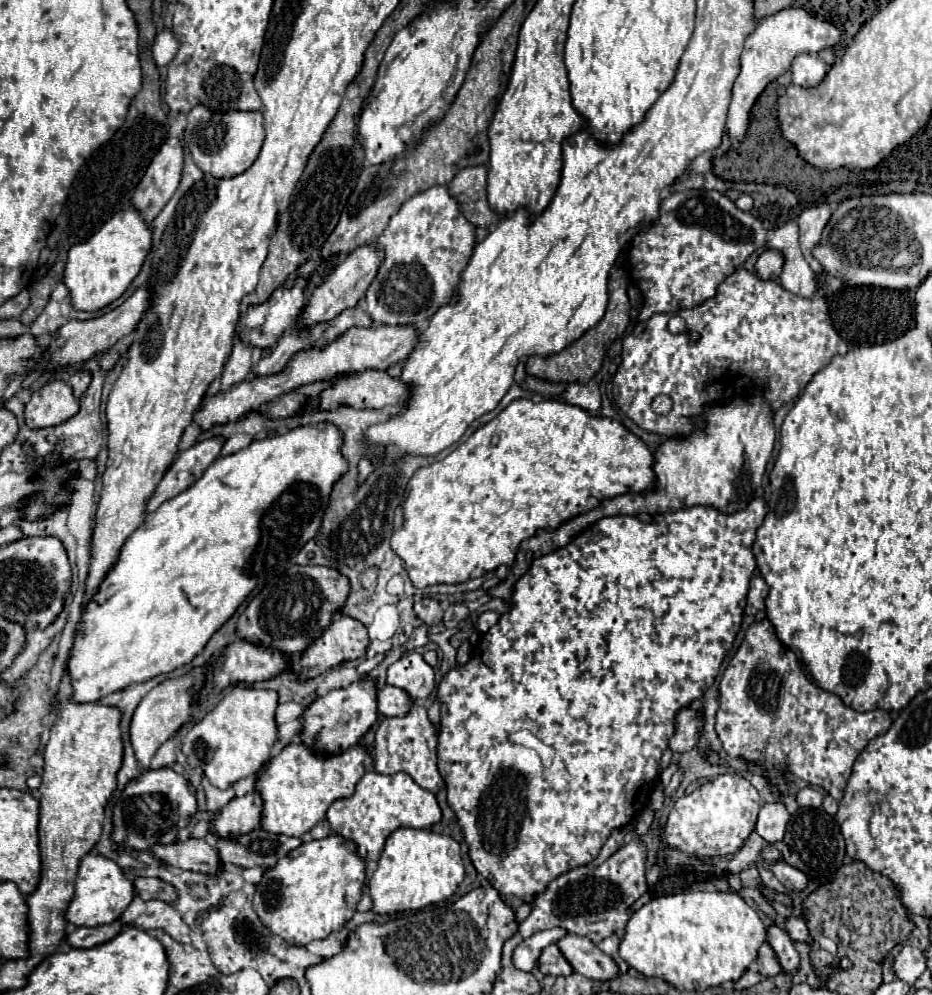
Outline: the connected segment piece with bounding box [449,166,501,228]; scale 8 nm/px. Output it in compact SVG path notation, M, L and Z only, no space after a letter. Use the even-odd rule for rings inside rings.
M487 166L467 168L461 170L449 184L451 194L455 194L455 198L461 202L465 218L483 228L489 228L501 220L487 200L487 172Z

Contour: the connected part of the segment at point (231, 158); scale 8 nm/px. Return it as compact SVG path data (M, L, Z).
M195 106L187 114L185 142L195 158L195 164L213 178L233 178L243 174L259 156L263 144L263 114L261 112L227 112L213 114L203 106Z

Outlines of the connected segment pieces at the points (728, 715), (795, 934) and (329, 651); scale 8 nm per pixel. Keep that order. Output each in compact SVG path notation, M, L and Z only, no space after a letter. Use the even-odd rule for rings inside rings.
M767 618L749 624L737 654L731 658L719 682L719 710L715 716L715 732L723 744L723 750L731 758L745 758L763 770L783 766L785 774L801 778L813 786L821 786L835 800L843 798L845 784L851 776L851 768L859 752L871 738L883 730L889 730L889 726L891 716L887 710L855 712L845 706L837 694L815 686L801 670L797 656L777 638L775 628Z
M795 916L785 918L783 928L785 928L785 932L791 936L791 940L811 944L811 936L807 934L807 924L805 924L801 918L795 918Z
M339 614L331 622L331 626L303 652L303 656L289 664L289 668L295 670L301 678L315 678L315 676L323 674L323 672L339 666L345 660L355 660L355 658L363 656L369 642L371 640L367 636L367 626L363 622L359 622L359 620L351 618L351 616L345 616L345 614ZM301 668L303 668L303 672L301 672Z

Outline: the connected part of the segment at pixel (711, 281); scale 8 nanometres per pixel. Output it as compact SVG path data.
M683 190L669 194L661 200L657 222L649 230L635 234L631 240L631 276L645 298L641 320L651 318L655 312L695 308L713 298L717 294L717 286L763 246L779 250L785 258L781 272L783 288L805 298L815 292L811 268L799 248L797 222L765 230L753 222L751 212L739 210L731 198L717 190Z

